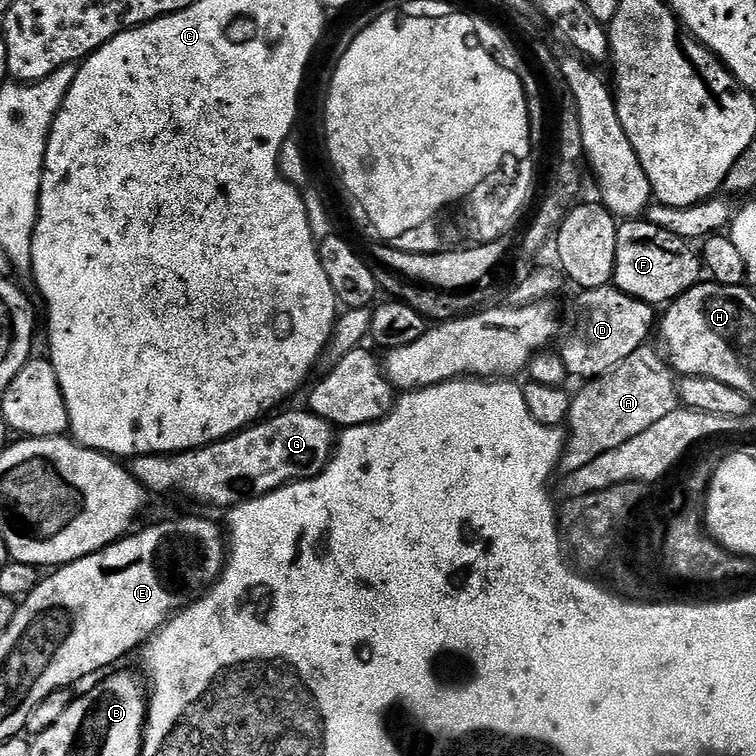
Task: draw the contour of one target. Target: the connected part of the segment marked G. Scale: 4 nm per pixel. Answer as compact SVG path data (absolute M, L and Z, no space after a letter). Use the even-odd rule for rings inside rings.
M307 410L301 412L282 412L277 411L275 414L269 415L267 418L261 419L259 422L243 428L241 432L235 432L232 436L227 436L225 440L219 440L213 444L207 444L204 448L195 448L189 452L170 452L163 456L134 456L130 460L130 471L135 480L143 486L149 493L152 492L177 492L180 496L189 496L192 500L197 500L200 504L213 504L216 508L224 508L223 510L231 510L237 504L241 504L244 500L255 500L258 496L265 496L274 490L278 490L282 486L291 484L293 480L309 480L314 478L328 464L334 455L334 428L333 425L327 424L322 418L318 418L314 413Z

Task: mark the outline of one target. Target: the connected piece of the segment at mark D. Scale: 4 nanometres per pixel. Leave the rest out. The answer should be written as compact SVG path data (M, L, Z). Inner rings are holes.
M614 286L590 288L581 291L579 295L576 313L572 316L572 329L568 336L561 335L558 340L558 351L566 362L569 377L595 378L606 374L614 366L630 358L634 350L649 343L648 327L651 324L653 327L654 324L653 305L627 296Z

